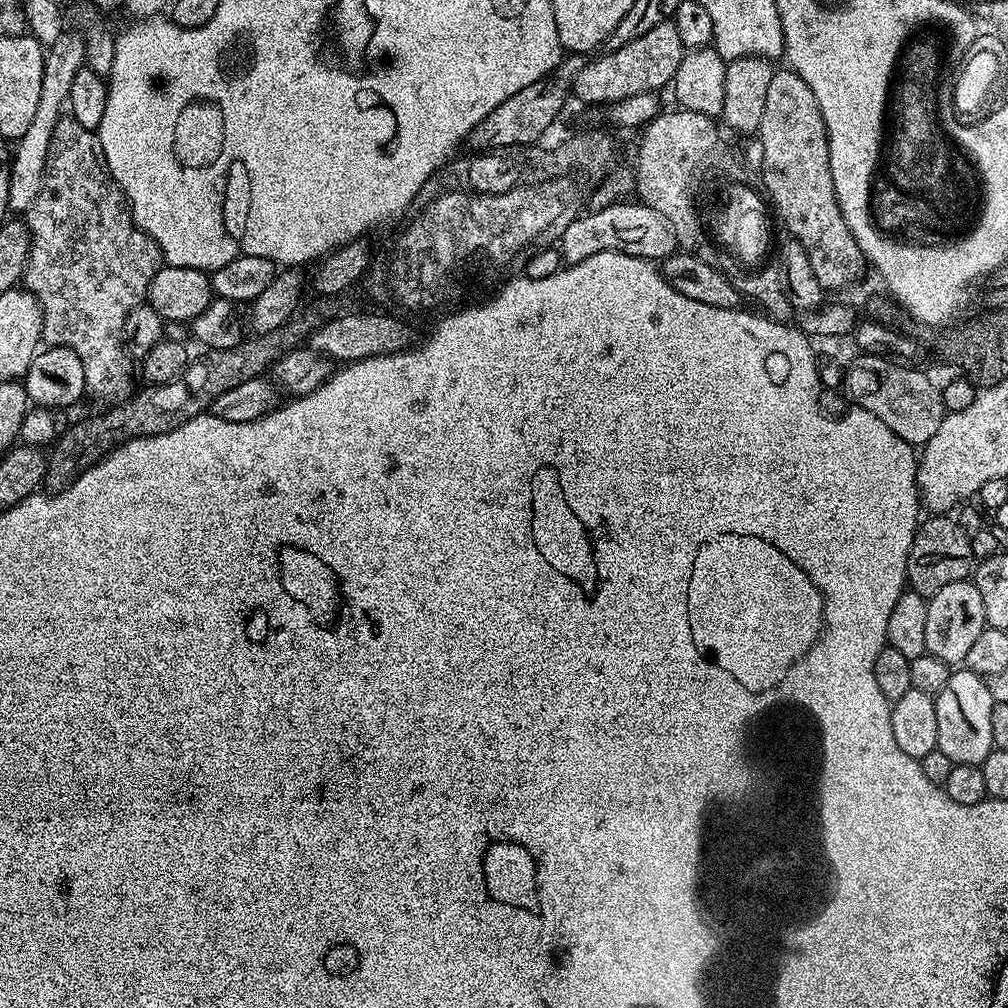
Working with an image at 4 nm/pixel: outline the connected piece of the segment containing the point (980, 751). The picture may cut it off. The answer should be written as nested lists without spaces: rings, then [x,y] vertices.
[[[956,670],[949,675],[946,686],[934,697],[938,714],[938,742],[936,747],[952,760],[953,764],[978,764],[994,749],[990,734],[992,695],[988,680],[967,670]]]

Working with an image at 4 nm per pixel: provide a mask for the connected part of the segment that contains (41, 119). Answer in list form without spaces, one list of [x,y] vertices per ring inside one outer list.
[[[66,30],[58,38],[58,42],[47,45],[44,53],[44,73],[42,74],[42,98],[38,98],[38,111],[26,129],[26,134],[15,141],[12,152],[12,169],[10,170],[10,194],[8,195],[9,213],[27,213],[28,208],[38,198],[44,185],[44,171],[48,168],[50,142],[54,134],[54,126],[65,115],[68,95],[74,83],[74,74],[85,67],[86,40],[75,30]]]

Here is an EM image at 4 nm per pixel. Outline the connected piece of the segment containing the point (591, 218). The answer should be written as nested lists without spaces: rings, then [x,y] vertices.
[[[621,204],[606,206],[576,220],[569,219],[566,224],[560,248],[568,264],[577,264],[590,258],[590,254],[599,252],[625,252],[643,260],[662,262],[678,251],[675,238],[668,235],[660,218],[652,215],[652,212],[644,211],[644,208],[623,208]]]

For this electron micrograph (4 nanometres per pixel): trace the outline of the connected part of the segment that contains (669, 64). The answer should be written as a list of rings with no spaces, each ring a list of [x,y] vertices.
[[[664,21],[622,46],[622,50],[593,55],[588,64],[578,70],[572,83],[572,96],[584,104],[607,106],[634,94],[661,91],[660,88],[666,88],[676,76],[685,51],[673,21]]]

